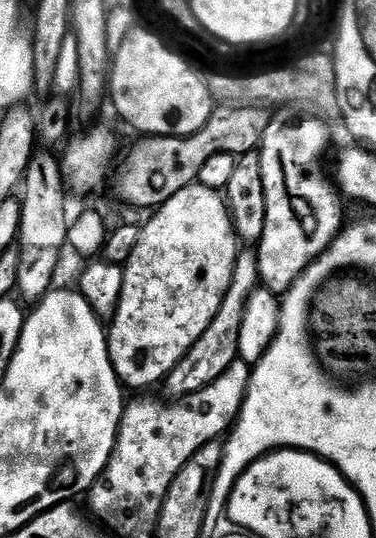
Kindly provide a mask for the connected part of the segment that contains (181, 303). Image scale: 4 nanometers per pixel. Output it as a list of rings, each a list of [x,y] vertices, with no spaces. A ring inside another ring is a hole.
[[[192,184],[181,188],[181,192],[177,192],[164,202],[162,206],[154,211],[155,214],[147,223],[142,223],[139,231],[139,239],[137,240],[137,248],[133,248],[133,256],[129,256],[129,260],[123,266],[123,287],[121,288],[121,300],[119,307],[115,309],[115,317],[110,319],[109,333],[107,334],[107,351],[111,357],[111,363],[115,369],[120,383],[127,384],[131,378],[131,370],[139,370],[143,366],[143,370],[151,378],[166,379],[171,369],[176,366],[187,355],[189,348],[193,348],[193,344],[197,344],[197,340],[205,332],[205,328],[209,328],[209,324],[213,320],[213,316],[217,316],[217,312],[221,308],[221,304],[225,300],[228,288],[231,287],[232,278],[236,277],[235,261],[241,253],[241,242],[236,235],[235,225],[232,222],[232,215],[225,201],[224,195],[217,190],[210,190],[198,184]]]

